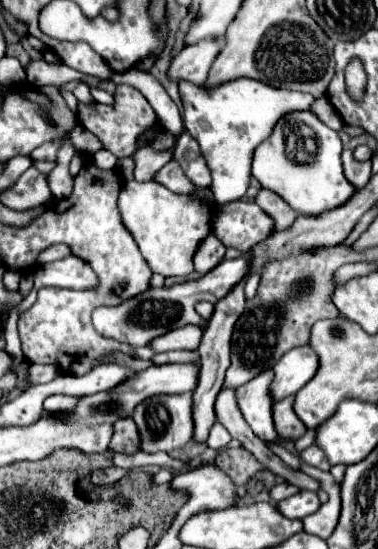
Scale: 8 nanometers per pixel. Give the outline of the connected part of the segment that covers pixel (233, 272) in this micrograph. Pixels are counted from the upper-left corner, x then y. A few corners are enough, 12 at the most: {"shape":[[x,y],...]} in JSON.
{"shape":[[248,258],[222,260],[198,280],[150,286],[92,314],[100,336],[146,346],[216,303],[248,272]]}

